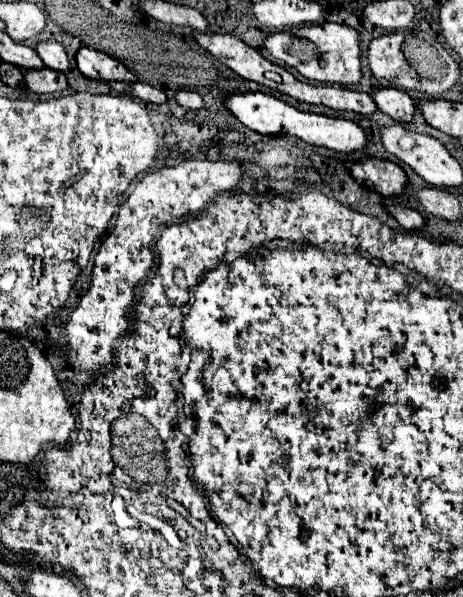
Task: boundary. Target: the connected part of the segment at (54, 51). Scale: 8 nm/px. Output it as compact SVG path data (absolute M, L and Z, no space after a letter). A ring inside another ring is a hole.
M39 42L35 46L39 58L45 62L47 68L51 70L57 70L57 72L65 72L69 68L69 58L67 58L67 52L61 44L57 42Z

